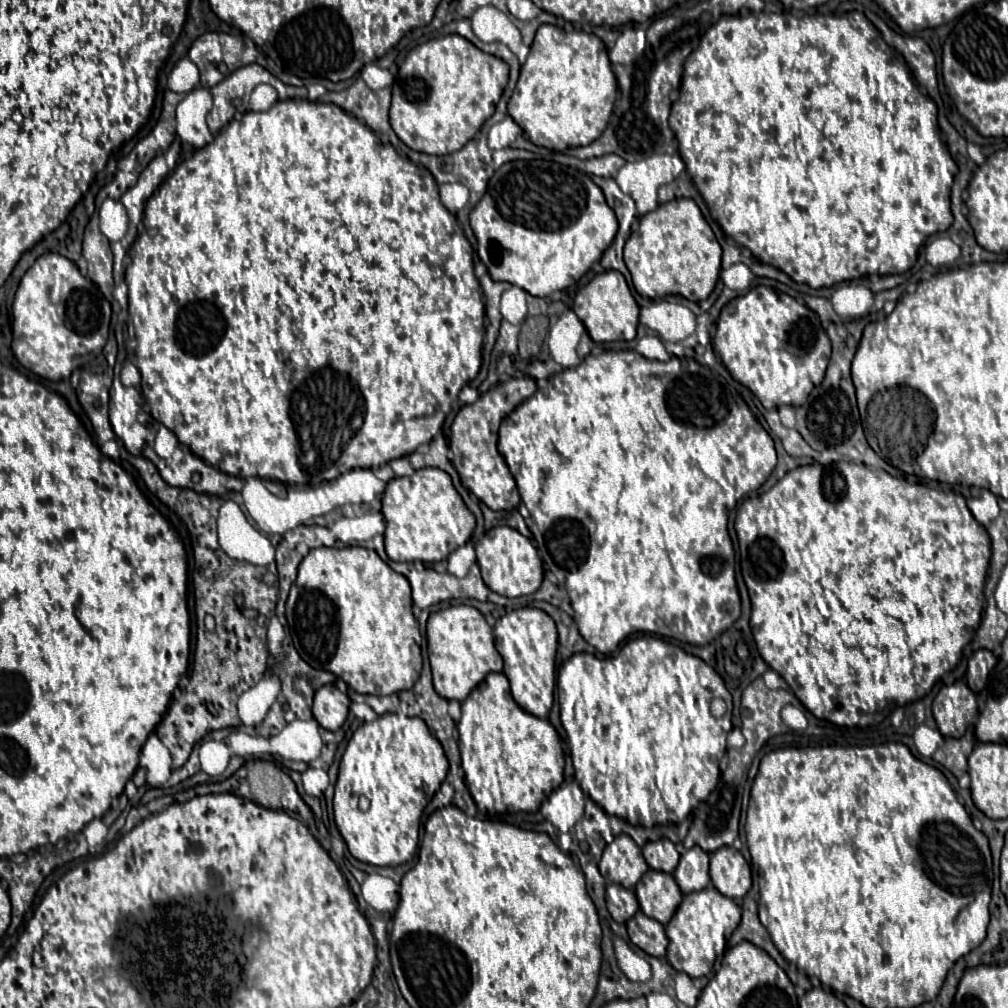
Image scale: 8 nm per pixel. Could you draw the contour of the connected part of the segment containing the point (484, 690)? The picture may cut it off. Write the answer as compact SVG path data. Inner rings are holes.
M489 673L469 697L461 703L459 731L459 753L461 767L465 771L467 789L481 813L531 813L547 799L547 795L563 783L563 747L555 727L531 713L525 713L511 697L509 681L503 673Z

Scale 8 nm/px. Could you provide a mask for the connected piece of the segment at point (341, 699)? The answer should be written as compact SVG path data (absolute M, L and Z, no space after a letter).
M323 685L315 693L313 701L313 717L327 731L337 731L349 713L349 697L341 693L335 685Z

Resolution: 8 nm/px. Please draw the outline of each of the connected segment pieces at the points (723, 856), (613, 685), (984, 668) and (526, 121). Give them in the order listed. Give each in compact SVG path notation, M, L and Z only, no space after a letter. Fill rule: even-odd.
M723 847L711 853L709 869L713 885L731 899L741 899L751 889L751 867L735 847Z
M641 635L635 637L631 641L627 641L617 655L613 657L605 657L605 659L597 659L595 655L589 653L575 653L571 659L567 659L557 671L557 693L559 693L559 705L561 705L561 723L565 727L567 735L567 744L571 749L571 759L573 767L575 767L575 779L579 781L581 789L607 813L619 819L625 819L631 825L643 825L643 827L655 827L655 825L669 825L669 823L681 823L693 809L691 805L695 805L695 789L699 789L699 777L703 777L703 799L707 799L707 795L711 793L711 789L715 789L717 781L719 781L719 761L725 755L725 739L727 733L731 731L731 695L723 685L723 679L699 657L685 653L681 647L675 647L663 639L657 639L653 635ZM711 699L723 699L727 703L727 713L717 719L713 715L709 715L709 703Z
M979 649L973 653L973 657L969 659L969 665L967 665L967 685L973 693L979 693L985 683L987 683L987 677L991 673L991 669L995 667L997 659L991 651L987 649Z
M541 25L531 45L529 57L521 67L521 75L507 109L513 121L525 131L531 143L551 151L565 151L571 147L589 145L605 131L613 111L615 95L617 95L617 79L611 71L607 49L597 35L585 31L567 33L557 25Z

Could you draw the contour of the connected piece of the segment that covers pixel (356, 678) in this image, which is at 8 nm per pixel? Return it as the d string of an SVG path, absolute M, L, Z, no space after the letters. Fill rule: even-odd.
M319 547L309 551L309 555L301 561L299 569L297 569L297 579L291 585L289 591L289 599L285 605L285 615L287 615L287 623L291 629L291 637L293 637L293 645L297 649L297 653L315 669L323 669L329 671L337 677L341 677L351 689L355 689L357 693L365 693L365 695L391 695L391 693L399 693L399 691L407 691L415 685L415 681L419 679L421 673L421 649L415 641L415 633L417 633L417 619L411 611L413 601L411 601L411 587L407 577L403 577L401 573L395 573L373 549L365 549L365 547Z

